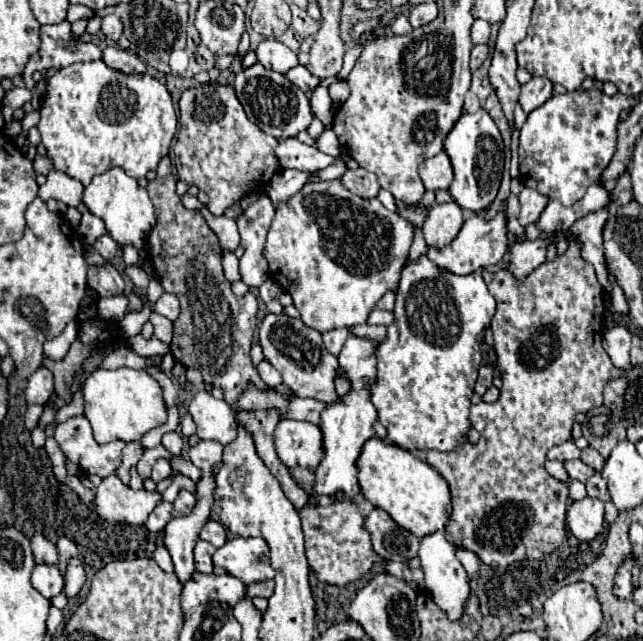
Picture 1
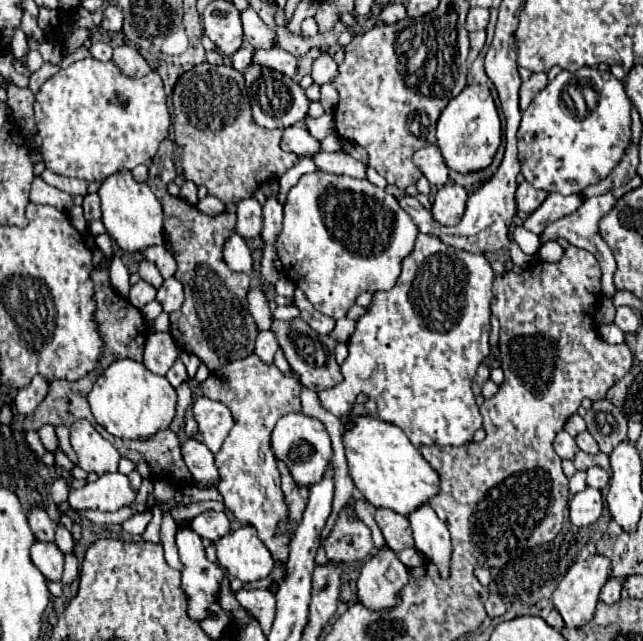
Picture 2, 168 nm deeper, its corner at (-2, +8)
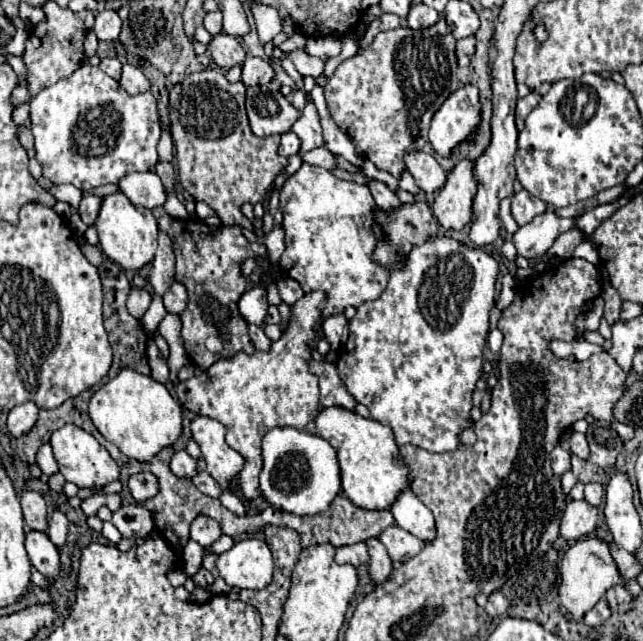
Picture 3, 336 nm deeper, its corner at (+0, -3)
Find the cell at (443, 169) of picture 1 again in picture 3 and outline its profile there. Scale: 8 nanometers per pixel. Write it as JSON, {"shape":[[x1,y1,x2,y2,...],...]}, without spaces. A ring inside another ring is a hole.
{"shape":[[412,151,404,157,406,169,412,173,416,185,430,197,434,197,446,181,446,171,426,151]]}

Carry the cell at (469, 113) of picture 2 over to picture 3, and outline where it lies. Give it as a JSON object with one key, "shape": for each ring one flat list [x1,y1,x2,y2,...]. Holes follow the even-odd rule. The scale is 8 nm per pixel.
{"shape":[[472,83,458,87,434,113,428,139,434,151,448,157,450,151,464,139,470,139,480,123,478,89]]}

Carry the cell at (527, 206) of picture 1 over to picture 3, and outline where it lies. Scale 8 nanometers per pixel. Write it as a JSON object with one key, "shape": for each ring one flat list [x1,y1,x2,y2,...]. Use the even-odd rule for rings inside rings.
{"shape":[[526,189,512,195,512,217,518,225,530,223,536,215,544,213,546,209,546,203,540,199,532,199]]}

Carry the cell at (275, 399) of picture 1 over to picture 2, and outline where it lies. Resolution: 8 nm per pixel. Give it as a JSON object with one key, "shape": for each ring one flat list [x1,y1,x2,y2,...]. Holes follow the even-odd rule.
{"shape":[[252,354,244,360,236,360,232,364,226,364,224,368,212,372,208,376,208,380,202,382,202,392,212,400,220,400,220,402,228,404,228,408,232,410,232,416,234,416,234,428,228,434,228,438,224,440,220,452,216,452,216,466,220,472,218,492,222,494,226,508,234,514,236,520,250,524,258,530,260,540,266,544,272,558,276,562,280,562,282,570,284,570,284,564,286,564,288,552,290,552,290,532,278,534,278,524,288,522,290,516,288,516,288,504,284,500,284,492,280,488,280,472,276,468,276,456,272,454,268,444,270,444,270,434,272,434,276,422,288,412,302,410,300,408,300,382,296,376,286,378,276,366,266,366,260,362,260,358,256,354]]}

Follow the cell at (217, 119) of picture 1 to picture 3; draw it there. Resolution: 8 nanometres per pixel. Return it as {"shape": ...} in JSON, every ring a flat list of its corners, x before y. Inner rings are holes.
{"shape":[[206,67,198,73,188,75,182,83,174,85,170,91,170,131,176,145,176,159,178,159,178,173,182,187,196,199,208,203,220,217,222,225,242,225,244,229,254,232,254,226,242,211,242,203,256,205,264,199,266,191,272,187,276,175,288,165,288,159,278,155,280,135,270,137,256,137,250,131,248,117,244,111,244,83,228,83,218,67]]}

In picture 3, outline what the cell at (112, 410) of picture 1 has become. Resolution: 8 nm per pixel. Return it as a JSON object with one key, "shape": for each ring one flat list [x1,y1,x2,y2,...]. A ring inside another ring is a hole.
{"shape":[[122,369,92,395,90,419,106,441,136,461,150,461,182,435,182,405,170,395,166,385,134,369]]}

